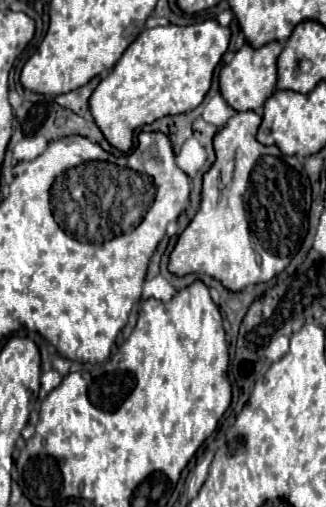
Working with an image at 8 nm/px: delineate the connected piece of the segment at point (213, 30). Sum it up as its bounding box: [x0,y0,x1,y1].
[90,19,230,153]

